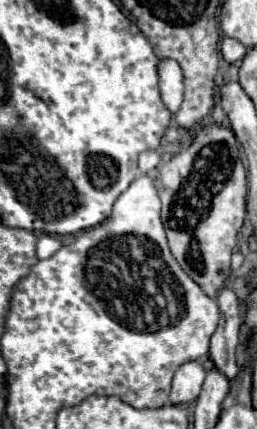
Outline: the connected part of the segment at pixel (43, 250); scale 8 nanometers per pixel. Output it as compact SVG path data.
M42 235L40 239L38 239L38 245L36 245L36 255L38 255L38 259L48 259L48 257L52 257L58 249L62 247L62 243L54 237L54 235Z

